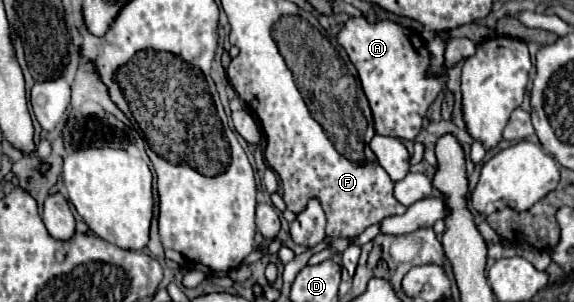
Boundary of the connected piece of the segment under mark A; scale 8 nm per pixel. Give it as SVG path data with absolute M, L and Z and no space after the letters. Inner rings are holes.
M357 16L347 20L347 24L339 30L337 40L357 68L361 88L373 112L375 132L399 140L415 140L429 106L447 82L445 76L439 80L427 78L429 52L421 34L391 20L369 24L363 16Z

